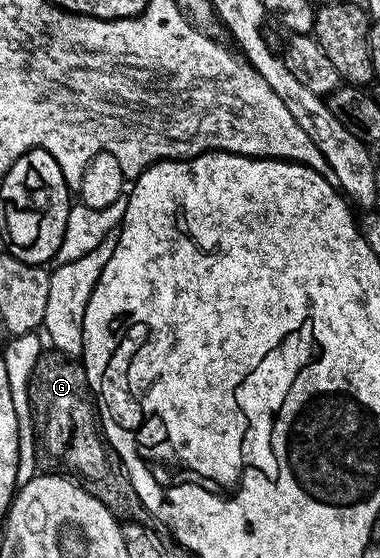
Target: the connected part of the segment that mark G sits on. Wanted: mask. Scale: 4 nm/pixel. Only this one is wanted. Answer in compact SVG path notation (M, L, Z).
M56 350L42 351L29 378L29 404L33 414L34 454L42 473L68 476L92 496L97 484L126 476L121 459L112 452L101 431L84 363Z

